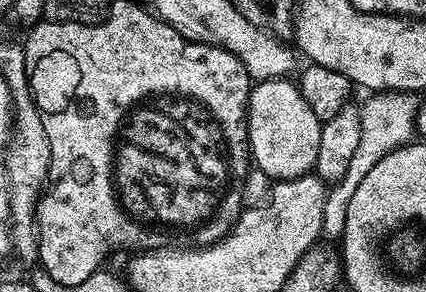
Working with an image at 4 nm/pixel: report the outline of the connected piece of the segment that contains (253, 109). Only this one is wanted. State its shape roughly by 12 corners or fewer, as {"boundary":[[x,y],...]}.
{"boundary":[[291,78],[246,95],[247,146],[272,181],[315,168],[321,119]]}

